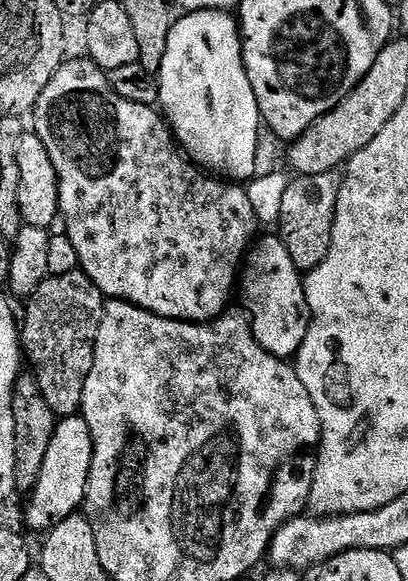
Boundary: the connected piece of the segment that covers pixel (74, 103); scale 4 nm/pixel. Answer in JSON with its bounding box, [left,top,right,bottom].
[31,58,259,324]

